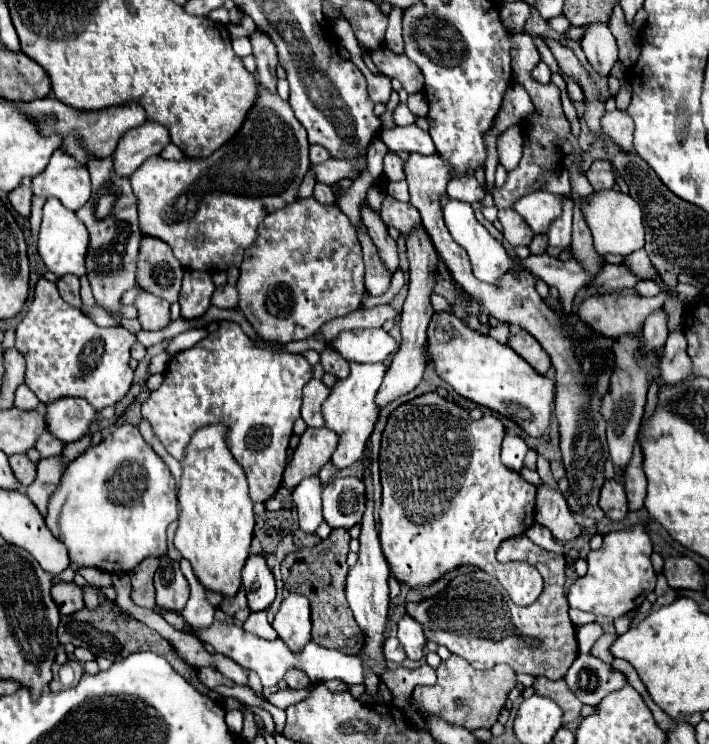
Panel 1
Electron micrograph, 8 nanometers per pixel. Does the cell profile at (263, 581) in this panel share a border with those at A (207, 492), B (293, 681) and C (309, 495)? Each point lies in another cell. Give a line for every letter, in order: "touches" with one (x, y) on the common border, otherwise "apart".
A: touches (242, 570)
B: apart
C: apart

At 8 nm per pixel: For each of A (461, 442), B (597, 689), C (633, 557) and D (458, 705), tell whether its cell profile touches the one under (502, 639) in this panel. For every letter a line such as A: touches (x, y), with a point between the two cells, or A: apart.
A: touches (514, 560)
B: touches (569, 665)
C: touches (567, 599)
D: touches (484, 669)

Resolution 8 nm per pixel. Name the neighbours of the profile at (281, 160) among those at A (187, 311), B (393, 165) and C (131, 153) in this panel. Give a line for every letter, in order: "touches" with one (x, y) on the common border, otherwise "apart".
A: touches (199, 270)
B: apart
C: touches (142, 163)

